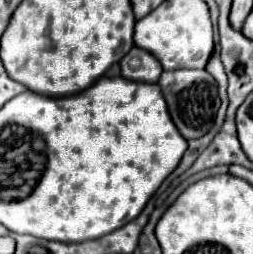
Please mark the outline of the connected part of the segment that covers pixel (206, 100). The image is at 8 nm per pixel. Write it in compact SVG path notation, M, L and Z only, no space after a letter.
M191 68L191 70L171 70L171 72L165 70L157 84L161 86L161 92L167 100L171 120L175 122L177 130L181 132L181 136L185 140L199 138L211 128L213 118L219 110L219 94L217 94L217 82L207 70L195 70L195 68Z

